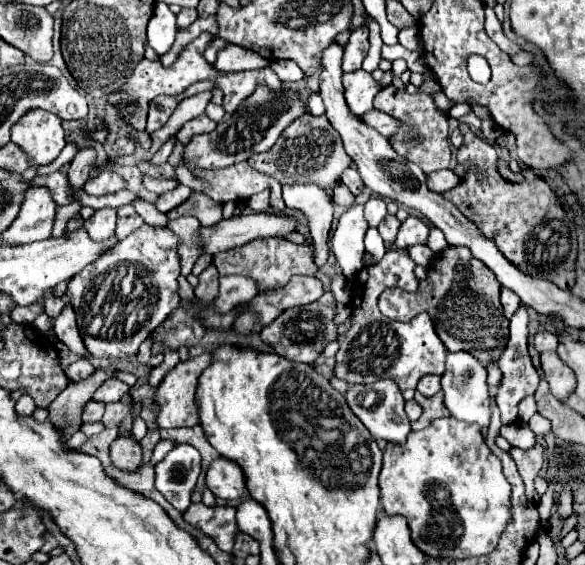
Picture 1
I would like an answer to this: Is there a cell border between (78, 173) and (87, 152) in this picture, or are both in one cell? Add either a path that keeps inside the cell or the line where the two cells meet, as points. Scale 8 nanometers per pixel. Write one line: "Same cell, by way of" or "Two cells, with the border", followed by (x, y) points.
Same cell, by way of (77, 173)

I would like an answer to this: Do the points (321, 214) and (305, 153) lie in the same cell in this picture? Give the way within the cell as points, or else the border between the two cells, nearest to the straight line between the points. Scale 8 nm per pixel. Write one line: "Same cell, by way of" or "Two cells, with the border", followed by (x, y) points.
Two cells, with the border (281, 186), (293, 185), (298, 183), (317, 183), (318, 185), (321, 185), (321, 188), (327, 189), (329, 192), (332, 193)

